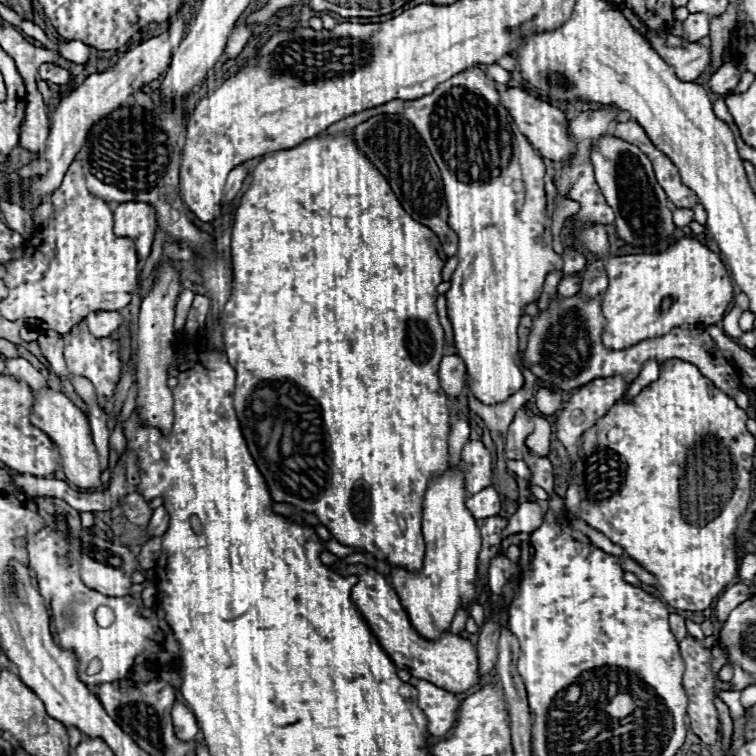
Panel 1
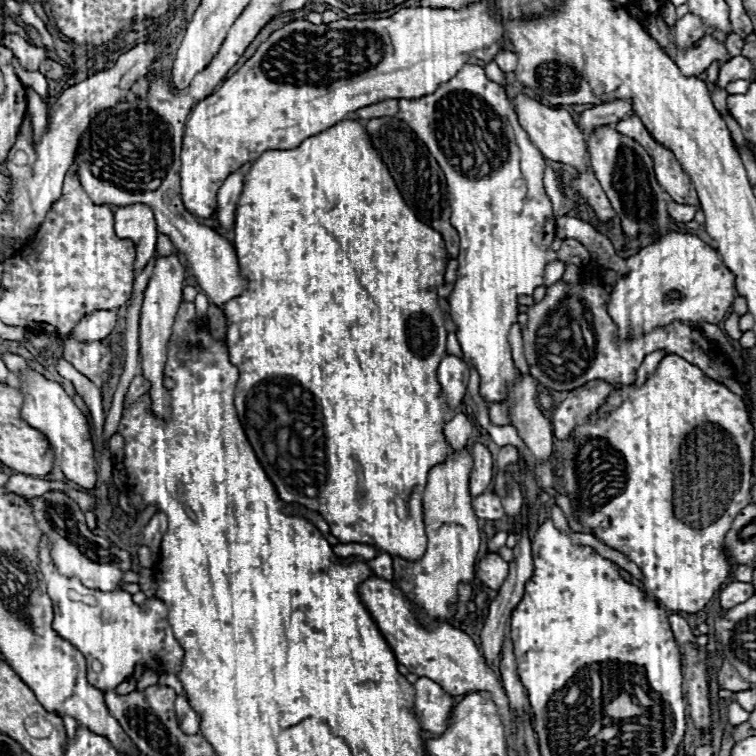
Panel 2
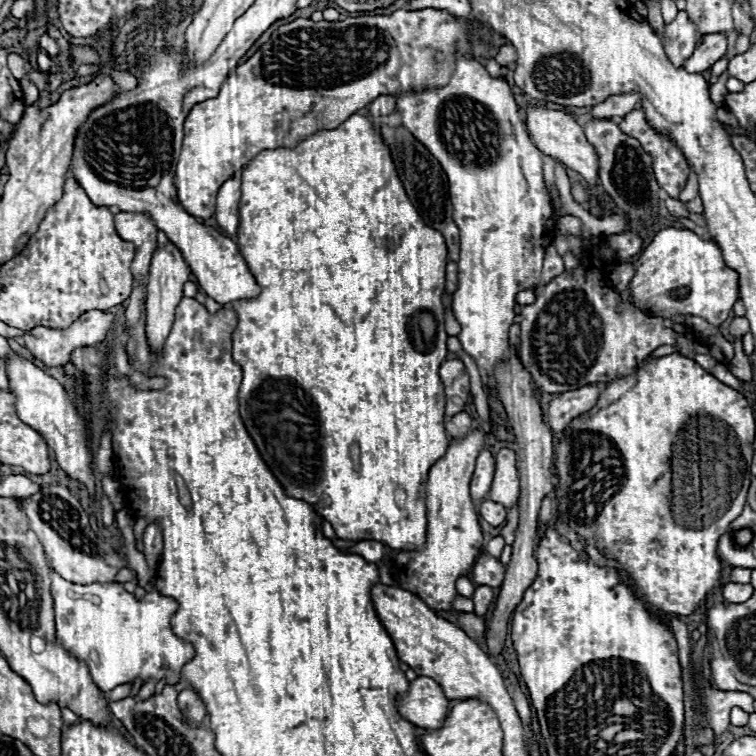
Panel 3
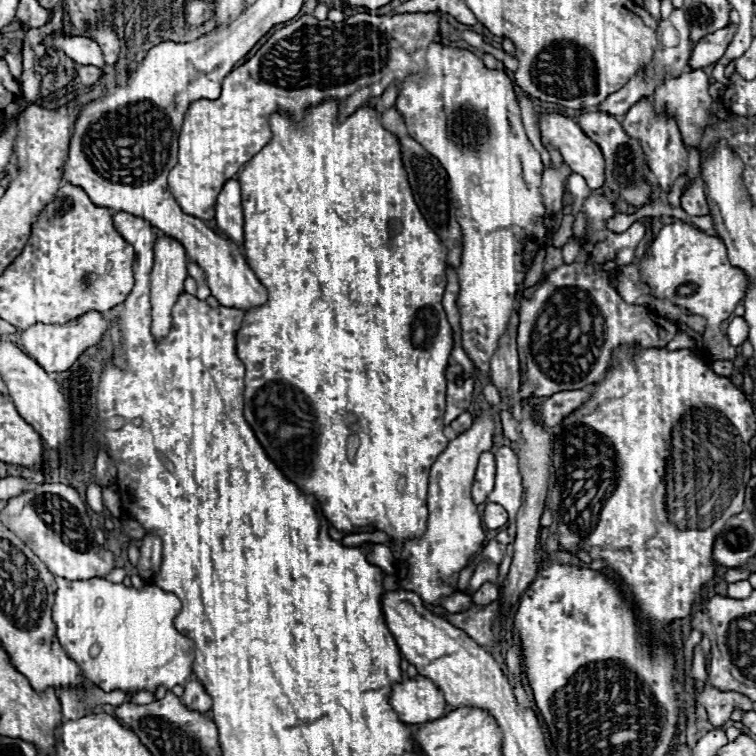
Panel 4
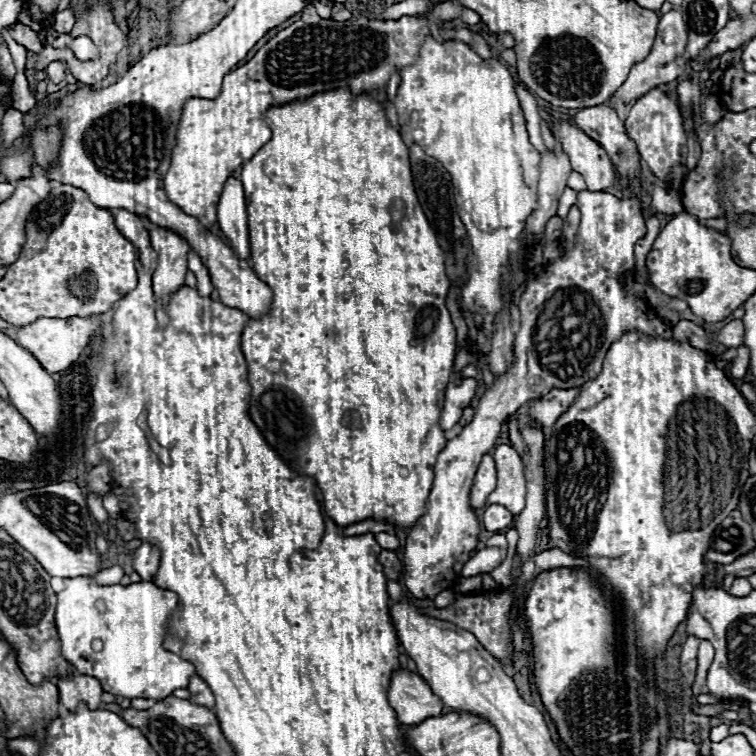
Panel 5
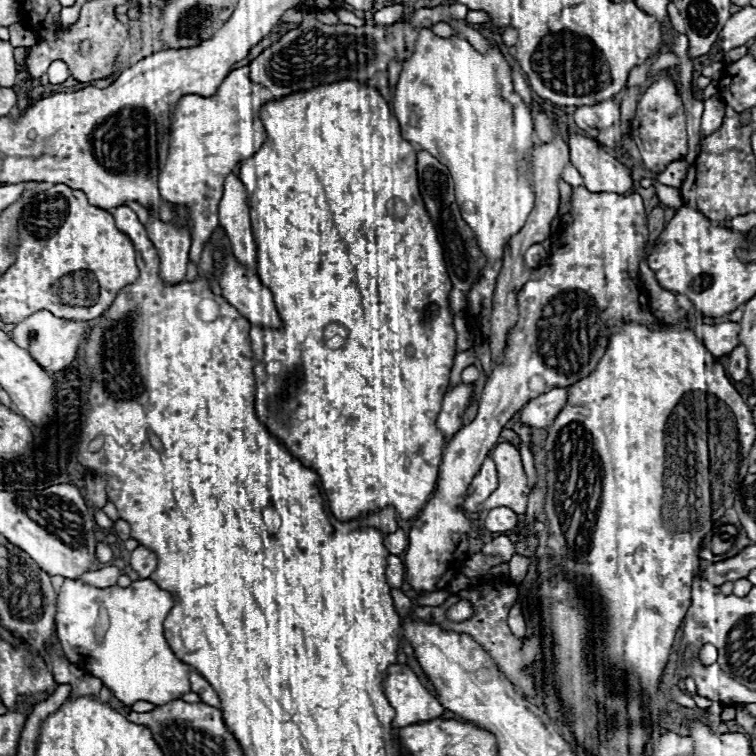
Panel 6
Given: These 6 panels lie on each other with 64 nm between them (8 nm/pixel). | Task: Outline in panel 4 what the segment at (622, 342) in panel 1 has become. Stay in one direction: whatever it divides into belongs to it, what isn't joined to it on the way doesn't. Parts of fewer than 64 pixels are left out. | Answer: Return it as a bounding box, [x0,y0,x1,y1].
[640,220,750,328]

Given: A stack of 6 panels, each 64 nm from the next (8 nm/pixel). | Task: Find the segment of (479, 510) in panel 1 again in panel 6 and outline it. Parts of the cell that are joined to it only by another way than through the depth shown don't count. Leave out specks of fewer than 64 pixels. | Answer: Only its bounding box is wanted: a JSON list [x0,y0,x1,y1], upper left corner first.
[486,506,518,532]

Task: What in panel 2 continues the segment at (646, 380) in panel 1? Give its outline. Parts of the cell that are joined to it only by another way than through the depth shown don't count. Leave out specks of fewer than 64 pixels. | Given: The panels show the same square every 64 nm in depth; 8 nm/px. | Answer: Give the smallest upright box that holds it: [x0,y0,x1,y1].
[636,350,664,384]

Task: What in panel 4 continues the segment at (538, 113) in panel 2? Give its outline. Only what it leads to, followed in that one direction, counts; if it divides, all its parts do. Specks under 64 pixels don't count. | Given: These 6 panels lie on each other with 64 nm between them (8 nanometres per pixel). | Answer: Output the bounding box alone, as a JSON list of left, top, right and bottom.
[538,114,606,190]

